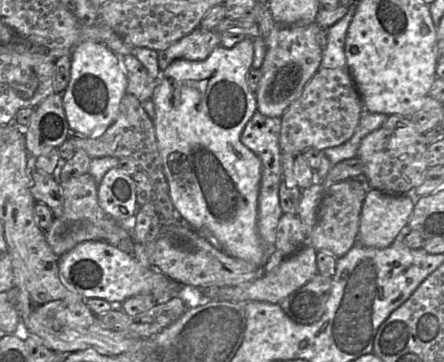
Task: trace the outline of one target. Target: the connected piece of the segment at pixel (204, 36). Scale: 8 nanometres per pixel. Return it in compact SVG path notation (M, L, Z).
M201 28L195 29L193 32L170 45L167 49L158 52L159 68L163 72L175 60L186 59L189 61L203 61L208 58L212 51L221 46L221 34L215 30L204 30Z

